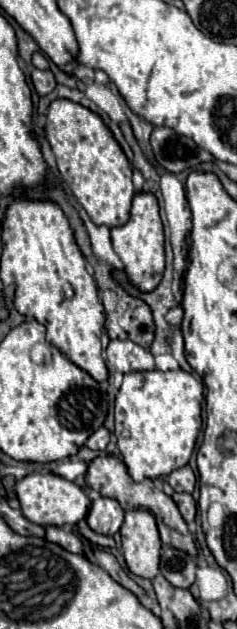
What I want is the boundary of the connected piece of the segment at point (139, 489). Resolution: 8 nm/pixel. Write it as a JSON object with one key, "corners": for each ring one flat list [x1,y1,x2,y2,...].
{"corners":[[105,456,105,458,95,458,91,464,89,464,89,470,85,474,85,480,87,484,97,490,101,496,107,496,107,498,115,498,123,510,149,510,155,520,157,520,157,526,159,526,159,532,161,532,161,542,165,546,173,546,177,550,183,550,187,552,189,556,197,556,197,546,195,546,195,540,177,508,177,504,173,502,171,496,167,496,163,490,155,488,155,484,151,480,143,480,143,482,133,482,131,476,127,474,127,468,121,460,117,460,115,456]]}

